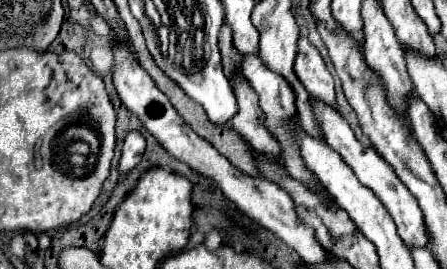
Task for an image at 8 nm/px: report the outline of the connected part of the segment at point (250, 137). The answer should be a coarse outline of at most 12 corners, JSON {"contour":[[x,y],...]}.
{"contour":[[233,69],[229,75],[239,113],[231,127],[261,153],[279,155],[255,89]]}

